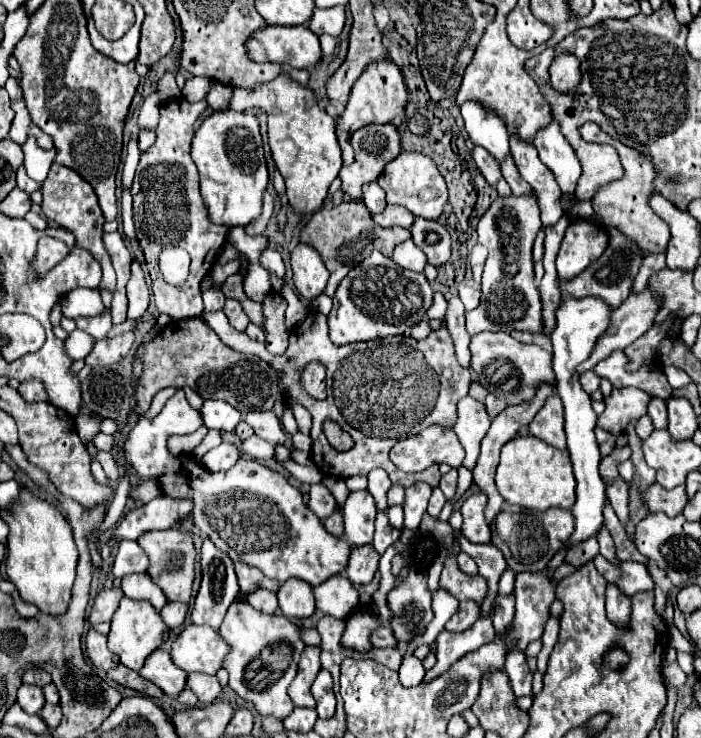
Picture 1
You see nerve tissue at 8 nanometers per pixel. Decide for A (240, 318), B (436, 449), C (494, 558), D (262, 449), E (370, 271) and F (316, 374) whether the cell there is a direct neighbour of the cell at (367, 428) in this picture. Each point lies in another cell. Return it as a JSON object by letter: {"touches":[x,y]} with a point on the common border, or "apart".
{"A":{"touches":[230,324]},"B":{"touches":[410,436]},"C":"apart","D":"apart","E":{"touches":[358,340]},"F":{"touches":[326,380]}}

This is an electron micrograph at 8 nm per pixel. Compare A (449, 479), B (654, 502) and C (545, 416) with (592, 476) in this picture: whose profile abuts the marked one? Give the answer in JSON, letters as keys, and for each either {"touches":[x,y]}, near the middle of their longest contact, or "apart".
{"A":"apart","B":"apart","C":{"touches":[564,418]}}

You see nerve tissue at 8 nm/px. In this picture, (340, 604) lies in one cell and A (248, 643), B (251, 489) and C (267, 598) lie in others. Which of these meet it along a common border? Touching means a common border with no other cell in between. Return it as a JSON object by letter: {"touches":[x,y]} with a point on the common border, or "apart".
{"A":"apart","B":{"touches":[327,579]},"C":"apart"}

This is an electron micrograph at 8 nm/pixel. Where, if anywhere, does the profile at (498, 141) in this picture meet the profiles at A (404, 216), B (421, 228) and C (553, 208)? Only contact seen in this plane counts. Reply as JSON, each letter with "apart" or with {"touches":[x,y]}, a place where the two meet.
{"A":"apart","B":"apart","C":{"touches":[509,144]}}

